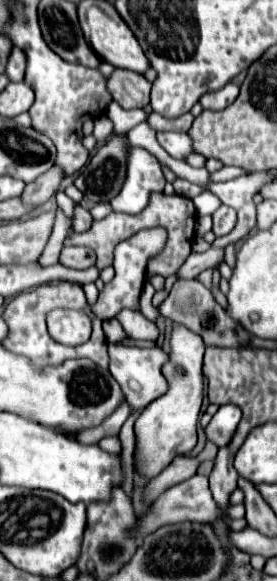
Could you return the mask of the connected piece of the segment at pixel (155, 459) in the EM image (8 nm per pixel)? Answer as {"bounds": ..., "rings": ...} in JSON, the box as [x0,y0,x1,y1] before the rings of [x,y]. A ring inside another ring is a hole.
{"bounds":[137,324,203,476],"rings":[[[173,324],[169,340],[169,362],[163,366],[163,376],[169,382],[167,394],[153,400],[137,418],[137,464],[141,474],[157,476],[175,456],[189,454],[197,444],[197,422],[203,402],[203,340],[189,332],[183,324]]]}

